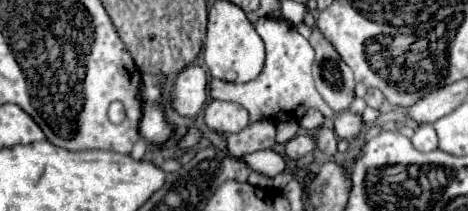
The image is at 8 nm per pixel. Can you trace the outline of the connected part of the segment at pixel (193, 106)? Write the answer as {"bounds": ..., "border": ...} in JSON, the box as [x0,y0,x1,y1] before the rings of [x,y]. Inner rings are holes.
{"bounds":[172,64,208,116],"border":[[[196,64],[186,66],[176,78],[172,90],[172,106],[182,116],[196,116],[204,108],[208,98],[206,84],[208,84],[208,76],[202,66]]]}

